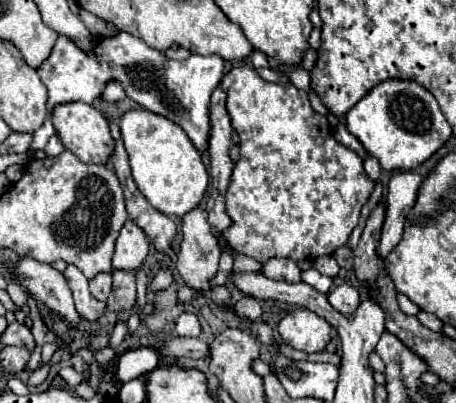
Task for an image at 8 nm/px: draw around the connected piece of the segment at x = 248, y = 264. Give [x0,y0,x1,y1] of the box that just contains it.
[234,254,262,272]

